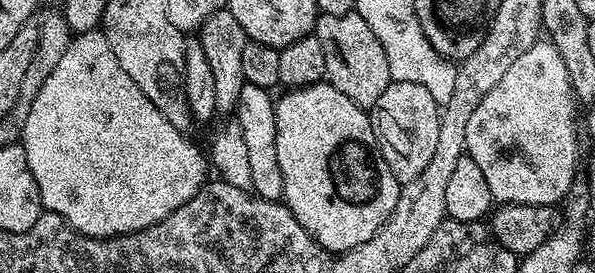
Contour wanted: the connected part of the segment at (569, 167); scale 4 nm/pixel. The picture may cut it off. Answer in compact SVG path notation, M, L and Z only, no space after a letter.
M540 40L536 42L533 48L529 48L529 52L525 52L525 56L517 59L513 68L509 68L509 72L505 72L505 76L501 76L497 88L493 88L493 92L489 92L489 96L485 96L485 100L481 100L481 104L477 104L473 116L469 116L469 128L465 128L465 140L467 141L465 154L466 157L477 160L477 165L481 167L481 173L485 175L485 180L489 184L491 197L496 203L512 202L513 204L525 204L526 206L551 208L554 207L554 202L555 205L562 203L563 199L567 197L569 188L577 181L575 161L579 158L579 142L575 139L575 106L577 107L577 99L575 93L571 91L569 72L565 72L565 60L561 60L557 48L547 40Z

